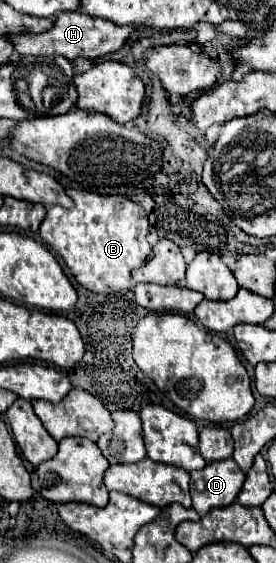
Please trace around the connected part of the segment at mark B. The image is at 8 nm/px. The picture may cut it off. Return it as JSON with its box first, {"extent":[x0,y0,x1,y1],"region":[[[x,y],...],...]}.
{"extent":[40,190,152,294],"region":[[[68,190],[68,196],[74,200],[74,208],[72,208],[72,210],[64,210],[64,208],[60,208],[60,206],[52,206],[52,208],[48,210],[42,226],[40,226],[40,236],[42,236],[42,240],[44,240],[48,246],[52,246],[52,248],[64,258],[64,262],[66,262],[66,266],[70,268],[70,272],[72,272],[72,276],[76,278],[76,282],[78,282],[80,286],[84,286],[86,290],[90,290],[90,292],[94,292],[94,294],[110,294],[110,292],[120,292],[120,290],[132,290],[132,276],[130,276],[130,272],[132,272],[134,268],[144,266],[144,264],[152,258],[152,248],[150,248],[150,244],[148,244],[148,240],[146,240],[146,234],[148,234],[148,216],[146,216],[144,208],[142,208],[140,204],[124,198],[124,196],[102,196],[102,194],[96,194],[96,192],[84,192],[84,190]]]}

